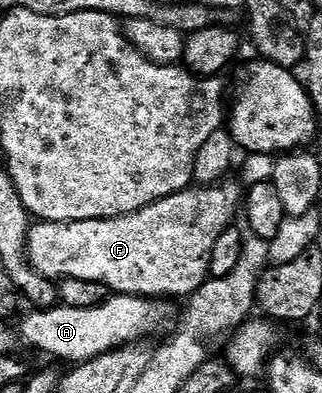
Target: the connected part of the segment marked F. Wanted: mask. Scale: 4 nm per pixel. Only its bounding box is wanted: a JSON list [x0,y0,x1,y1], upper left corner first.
[27,182,245,301]

